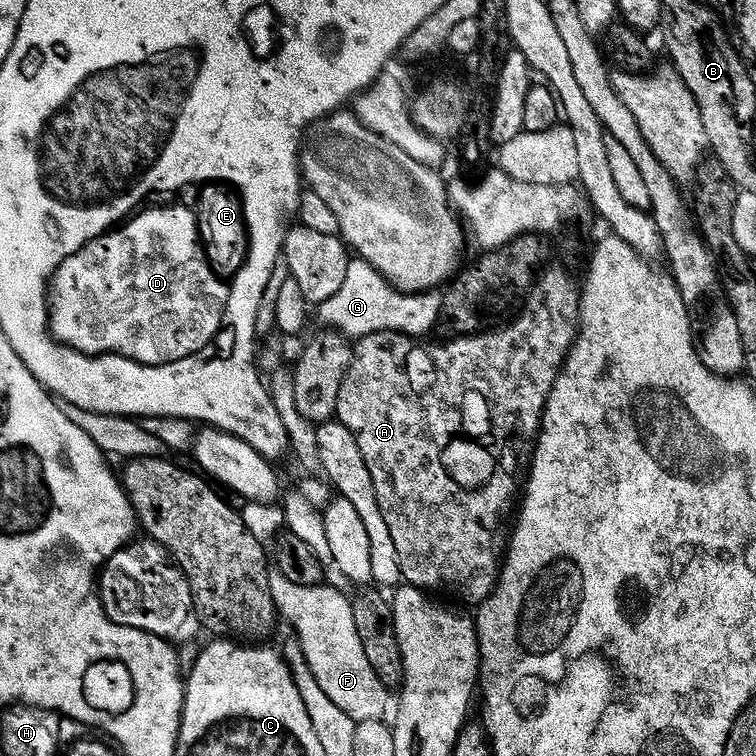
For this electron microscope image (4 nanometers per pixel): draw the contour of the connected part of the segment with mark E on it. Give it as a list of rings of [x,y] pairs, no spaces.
[[[209,174],[196,187],[187,184],[180,192],[182,196],[196,192],[196,228],[200,231],[204,256],[216,271],[216,277],[231,282],[244,272],[244,264],[248,264],[248,256],[252,256],[252,220],[248,220],[248,196],[244,196],[244,188],[236,184],[232,174]]]

